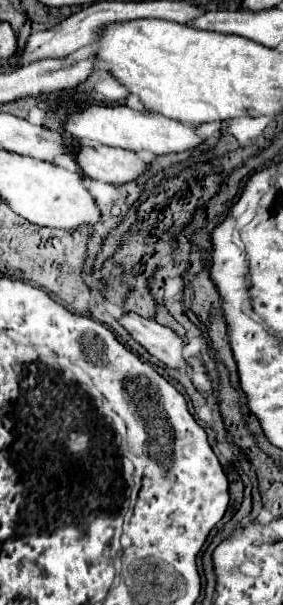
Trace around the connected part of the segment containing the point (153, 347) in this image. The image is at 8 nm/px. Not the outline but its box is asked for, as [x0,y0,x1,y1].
[118,312,184,368]

